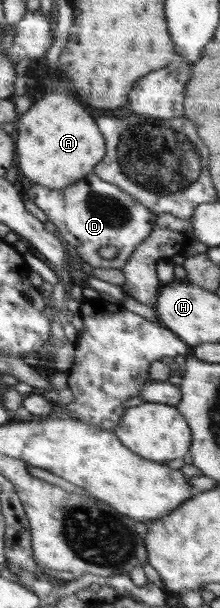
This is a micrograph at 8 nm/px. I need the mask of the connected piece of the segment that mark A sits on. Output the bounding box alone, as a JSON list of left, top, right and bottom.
[16,83,107,189]

